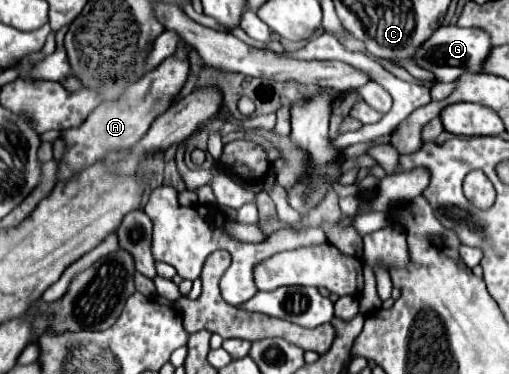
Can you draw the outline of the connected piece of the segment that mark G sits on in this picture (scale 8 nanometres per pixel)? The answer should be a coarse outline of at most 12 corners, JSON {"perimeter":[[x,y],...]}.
{"perimeter":[[443,25],[417,53],[435,81],[483,73],[487,31]]}

